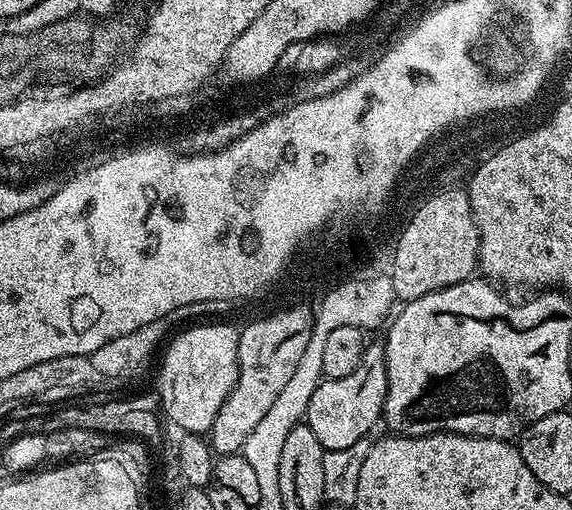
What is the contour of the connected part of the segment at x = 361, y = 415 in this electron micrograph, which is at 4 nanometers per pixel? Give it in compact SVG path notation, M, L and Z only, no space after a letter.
M369 342L365 345L363 358L359 358L359 366L355 366L351 374L334 380L322 379L315 394L311 394L311 402L307 402L304 423L315 433L315 438L319 438L326 452L355 448L382 419L386 396L385 346L381 342Z

